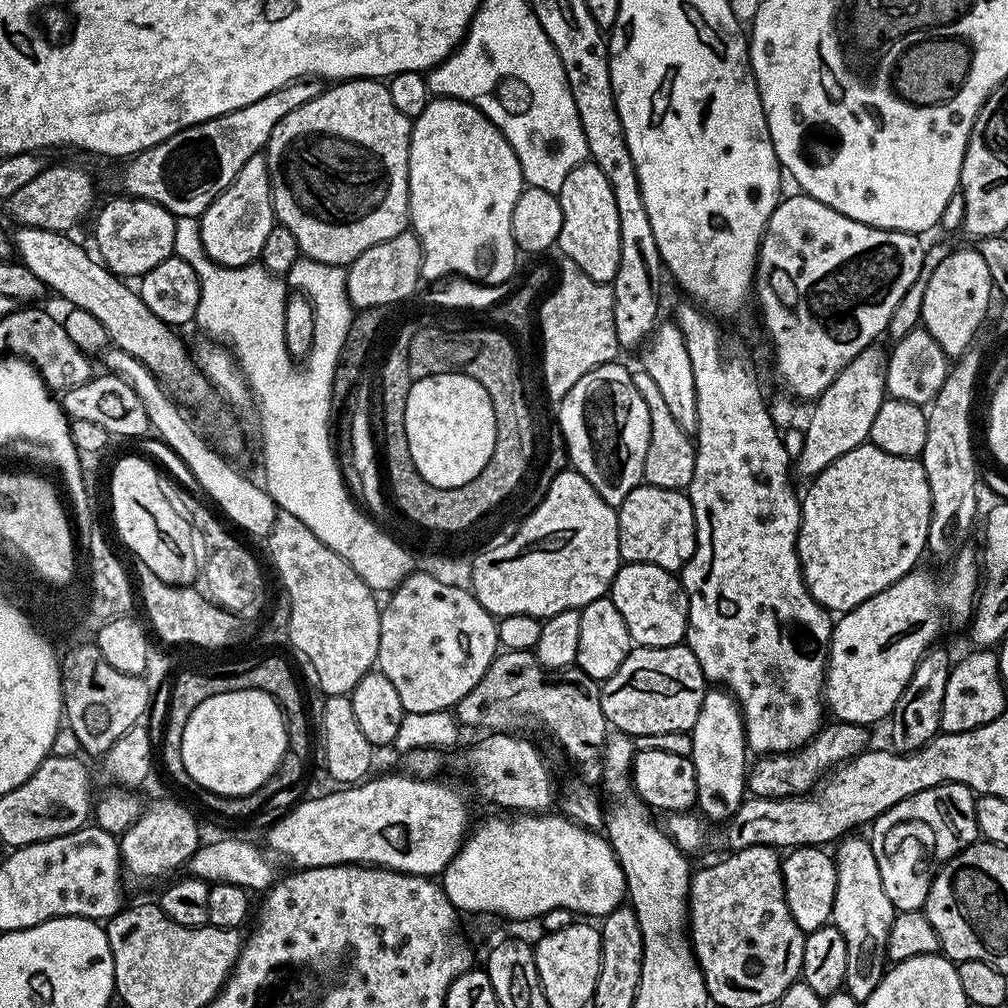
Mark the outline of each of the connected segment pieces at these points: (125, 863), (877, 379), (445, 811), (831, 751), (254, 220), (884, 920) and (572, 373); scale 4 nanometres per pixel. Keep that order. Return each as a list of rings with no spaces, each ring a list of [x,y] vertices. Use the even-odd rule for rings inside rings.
[[[156,800],[143,809],[141,815],[119,837],[120,858],[125,873],[140,880],[155,876],[171,877],[175,868],[183,869],[202,843],[200,828],[192,812],[176,800]]]
[[[873,346],[862,350],[858,358],[854,358],[826,386],[821,396],[816,397],[811,405],[812,417],[808,424],[803,425],[804,445],[800,455],[795,457],[794,468],[807,478],[814,478],[830,462],[842,458],[859,444],[865,443],[870,434],[870,426],[874,426],[874,418],[886,399],[886,352],[880,346]]]
[[[399,774],[400,776],[380,776],[377,780],[373,778],[365,779],[359,784],[351,786],[340,786],[335,790],[337,792],[328,792],[325,796],[316,796],[313,800],[304,800],[301,804],[296,804],[272,829],[268,832],[268,844],[280,856],[285,856],[290,863],[297,869],[301,868],[321,868],[322,866],[334,866],[335,864],[371,864],[378,868],[389,868],[395,872],[409,872],[415,876],[426,876],[436,878],[443,873],[444,869],[460,851],[460,845],[466,839],[466,833],[469,831],[468,824],[468,804],[464,801],[464,796],[452,784],[443,784],[440,778],[421,778],[419,776],[409,776]]]
[[[828,722],[820,731],[794,752],[773,752],[751,761],[746,777],[746,788],[753,797],[761,796],[775,800],[781,796],[807,796],[847,760],[853,760],[869,747],[869,729],[862,724]]]
[[[267,155],[251,156],[246,166],[238,170],[232,184],[226,186],[226,190],[222,190],[222,194],[218,194],[214,202],[210,202],[208,209],[198,219],[204,253],[214,263],[228,268],[244,267],[259,261],[262,246],[266,246],[266,237],[274,227]]]
[[[849,834],[835,845],[836,889],[831,923],[846,938],[846,978],[844,988],[854,999],[863,1002],[874,994],[878,982],[886,971],[888,960],[888,939],[890,926],[894,922],[897,910],[886,898],[886,889],[882,886],[882,874],[878,874],[878,862],[874,850],[867,839],[860,834]]]
[[[563,255],[558,262],[560,272],[558,268],[556,289],[543,297],[538,308],[538,332],[540,328],[544,335],[544,388],[553,402],[564,400],[582,374],[613,363],[619,357],[616,355],[622,352],[614,330],[612,285],[594,282],[590,274],[582,274],[582,270]]]

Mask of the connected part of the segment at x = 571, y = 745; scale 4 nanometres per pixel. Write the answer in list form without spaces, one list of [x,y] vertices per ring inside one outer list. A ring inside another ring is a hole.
[[[500,650],[496,657],[490,662],[486,674],[466,694],[466,698],[458,701],[454,709],[454,715],[465,729],[484,728],[485,733],[489,732],[511,732],[513,734],[523,733],[523,728],[541,728],[546,735],[552,736],[552,740],[569,756],[572,760],[581,760],[588,764],[599,761],[603,751],[604,744],[610,735],[610,725],[606,717],[602,714],[602,702],[600,701],[599,691],[595,689],[598,681],[590,678],[581,668],[544,668],[540,665],[540,659],[537,658],[535,651],[526,650]]]

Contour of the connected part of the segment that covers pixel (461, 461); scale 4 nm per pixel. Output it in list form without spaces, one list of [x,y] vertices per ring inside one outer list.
[[[435,372],[432,376],[413,380],[410,386],[410,398],[406,398],[404,433],[410,458],[418,474],[422,474],[426,482],[442,488],[466,486],[466,482],[482,474],[482,466],[486,466],[486,462],[490,462],[490,454],[494,454],[496,423],[490,394],[486,394],[486,390],[477,380],[461,372]]]

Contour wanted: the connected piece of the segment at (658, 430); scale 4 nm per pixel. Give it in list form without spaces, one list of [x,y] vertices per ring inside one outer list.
[[[633,367],[631,373],[634,386],[638,386],[638,394],[642,394],[642,402],[646,402],[646,410],[650,410],[650,446],[646,446],[643,483],[675,492],[686,490],[694,478],[696,446],[693,437],[682,430],[678,422],[674,422],[674,417],[670,415],[670,409],[666,407],[654,378],[646,374],[644,367]]]

